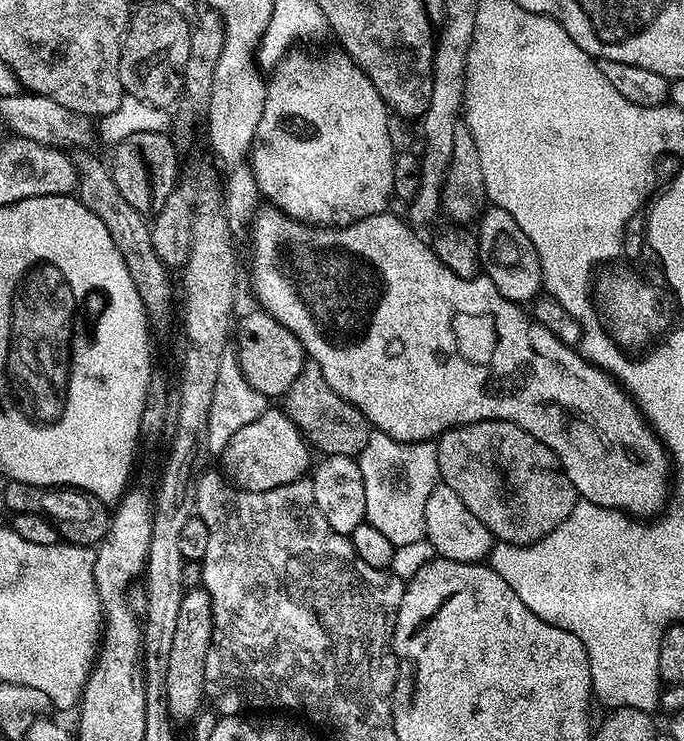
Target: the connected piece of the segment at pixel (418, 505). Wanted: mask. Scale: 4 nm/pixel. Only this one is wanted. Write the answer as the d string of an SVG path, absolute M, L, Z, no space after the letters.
M373 431L358 457L364 487L364 519L383 537L390 538L393 549L406 546L406 542L425 539L424 514L430 488L427 472L428 468L430 472L434 464L434 461L428 457L428 443L427 440L419 440L416 444L406 444L402 440L390 438L385 432Z

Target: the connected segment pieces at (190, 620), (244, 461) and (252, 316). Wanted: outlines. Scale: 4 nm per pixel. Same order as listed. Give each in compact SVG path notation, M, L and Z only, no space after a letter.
M189 587L182 598L182 606L178 606L178 626L174 626L174 644L170 646L170 654L165 662L166 682L164 697L168 707L169 717L177 724L187 725L196 719L196 713L205 703L204 671L206 670L206 654L212 641L212 599L203 587Z
M272 406L262 414L262 418L250 422L250 426L242 426L242 430L230 438L222 453L222 472L235 487L244 488L247 492L274 490L301 479L309 471L308 452L308 441L294 422L290 422L287 412Z
M255 310L239 317L234 328L234 351L238 358L238 366L242 366L242 374L246 382L258 390L258 394L269 398L283 397L285 392L294 386L294 378L302 374L306 363L306 353L302 342L290 334L284 326L268 312Z

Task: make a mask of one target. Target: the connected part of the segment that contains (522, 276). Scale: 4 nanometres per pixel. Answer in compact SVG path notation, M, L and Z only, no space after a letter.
M495 206L483 209L476 226L474 235L480 266L483 275L488 276L494 286L498 286L498 294L521 306L541 295L544 286L542 262L538 258L538 250L534 250L534 242L530 242L530 238L522 234L522 226L518 226L518 222L514 222L514 218L506 214L506 210Z

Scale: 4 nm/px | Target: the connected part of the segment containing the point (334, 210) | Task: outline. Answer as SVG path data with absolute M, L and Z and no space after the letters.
M340 50L321 64L304 65L302 57L289 55L276 74L266 84L268 93L262 122L258 122L250 153L250 165L261 197L268 199L273 209L301 225L345 228L383 213L389 207L388 200L393 199L394 147L388 129L390 109L378 90L374 90L370 78Z

